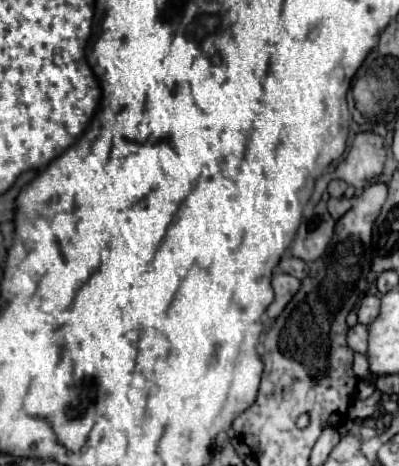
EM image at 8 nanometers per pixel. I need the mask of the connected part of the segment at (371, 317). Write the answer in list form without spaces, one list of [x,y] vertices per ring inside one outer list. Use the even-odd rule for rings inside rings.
[[[373,295],[365,297],[365,299],[361,301],[359,313],[357,313],[359,323],[369,325],[369,323],[373,323],[373,321],[375,321],[375,317],[377,317],[377,315],[379,315],[379,297],[373,297]]]

